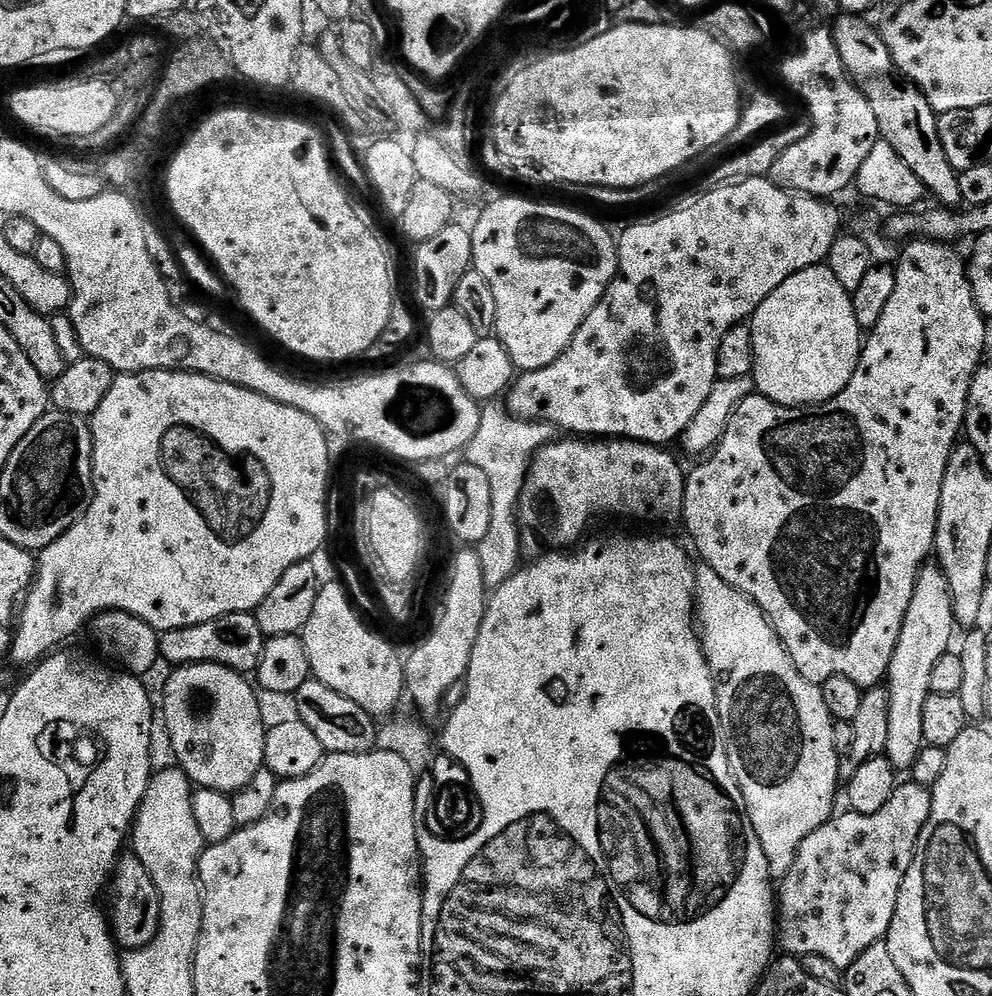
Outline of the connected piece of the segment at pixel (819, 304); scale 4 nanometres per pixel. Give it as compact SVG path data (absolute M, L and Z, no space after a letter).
M827 263L815 264L806 270L798 270L798 274L790 274L790 278L786 278L786 282L782 282L782 286L778 286L778 290L774 290L774 294L770 294L770 298L766 298L762 306L758 306L758 310L750 318L750 327L754 338L754 366L751 377L756 381L756 392L767 400L773 400L776 404L787 408L807 408L809 404L824 404L830 398L842 394L860 361L862 329L858 326L858 318L854 318L852 294L844 289L838 278L834 278L834 270L830 270Z

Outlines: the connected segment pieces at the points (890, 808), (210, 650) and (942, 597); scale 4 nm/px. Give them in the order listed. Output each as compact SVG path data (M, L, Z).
M911 782L897 783L894 794L890 794L890 802L878 810L878 814L858 814L851 810L844 810L844 813L833 815L832 819L827 820L814 834L810 834L798 846L798 854L794 858L794 866L784 875L784 879L778 884L778 944L787 955L797 958L806 955L818 955L826 958L827 962L832 962L834 966L841 970L846 970L862 954L862 950L870 950L870 946L881 943L887 937L890 930L890 922L894 918L894 906L898 906L898 890L906 878L906 870L910 870L910 862L914 862L914 854L918 846L918 838L922 834L922 826L930 818L930 806L932 805L932 794L929 789L921 784Z
M235 612L198 626L170 630L160 636L160 660L171 666L221 664L241 674L255 673L264 653L266 637L252 612Z
M925 563L916 576L910 610L906 610L902 634L898 634L898 646L886 677L890 694L890 735L886 738L884 755L898 770L911 770L918 754L926 747L922 734L922 709L926 706L926 698L932 695L930 677L938 658L953 647L952 631L957 628L946 574L935 563Z

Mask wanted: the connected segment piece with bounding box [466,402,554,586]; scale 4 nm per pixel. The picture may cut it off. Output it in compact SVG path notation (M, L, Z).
M488 402L480 409L480 429L468 444L466 460L478 466L478 470L486 474L486 482L490 482L490 530L486 530L486 538L482 538L475 549L482 562L485 585L505 584L521 567L520 527L516 521L520 491L532 459L553 440L552 425L539 420L521 420L511 415L503 403Z

